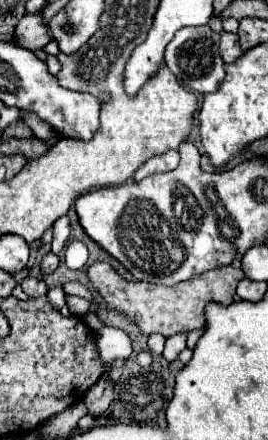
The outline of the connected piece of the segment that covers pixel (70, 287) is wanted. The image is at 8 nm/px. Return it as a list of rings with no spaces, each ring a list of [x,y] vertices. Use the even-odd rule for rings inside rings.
[[[66,282],[64,286],[64,292],[66,294],[74,294],[74,296],[82,296],[82,298],[86,298],[86,300],[90,300],[90,302],[94,302],[94,298],[92,298],[92,294],[90,294],[90,290],[86,288],[86,286],[82,286],[80,282]]]

